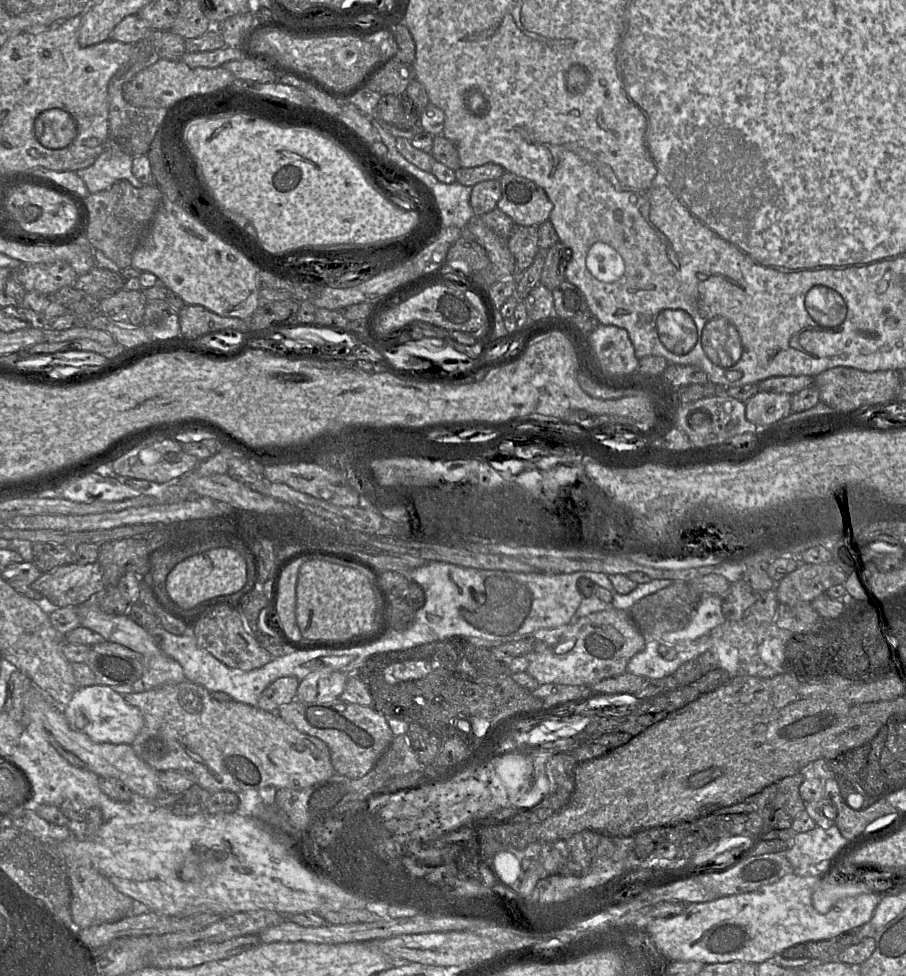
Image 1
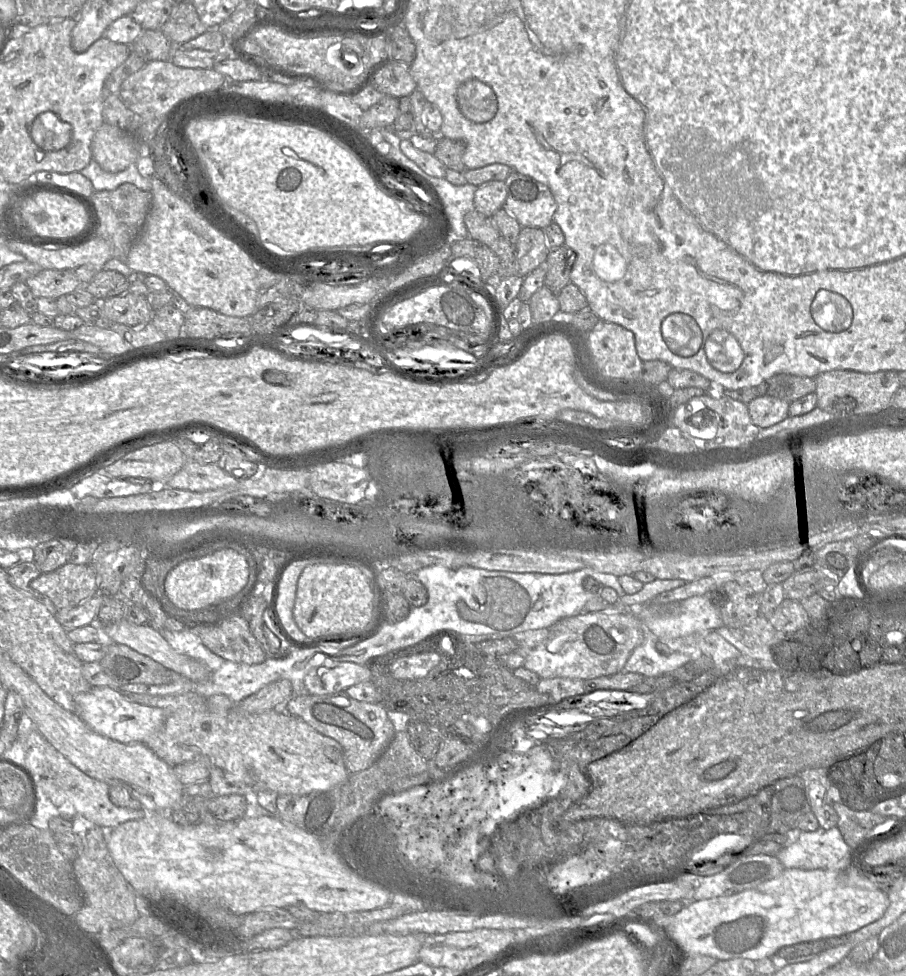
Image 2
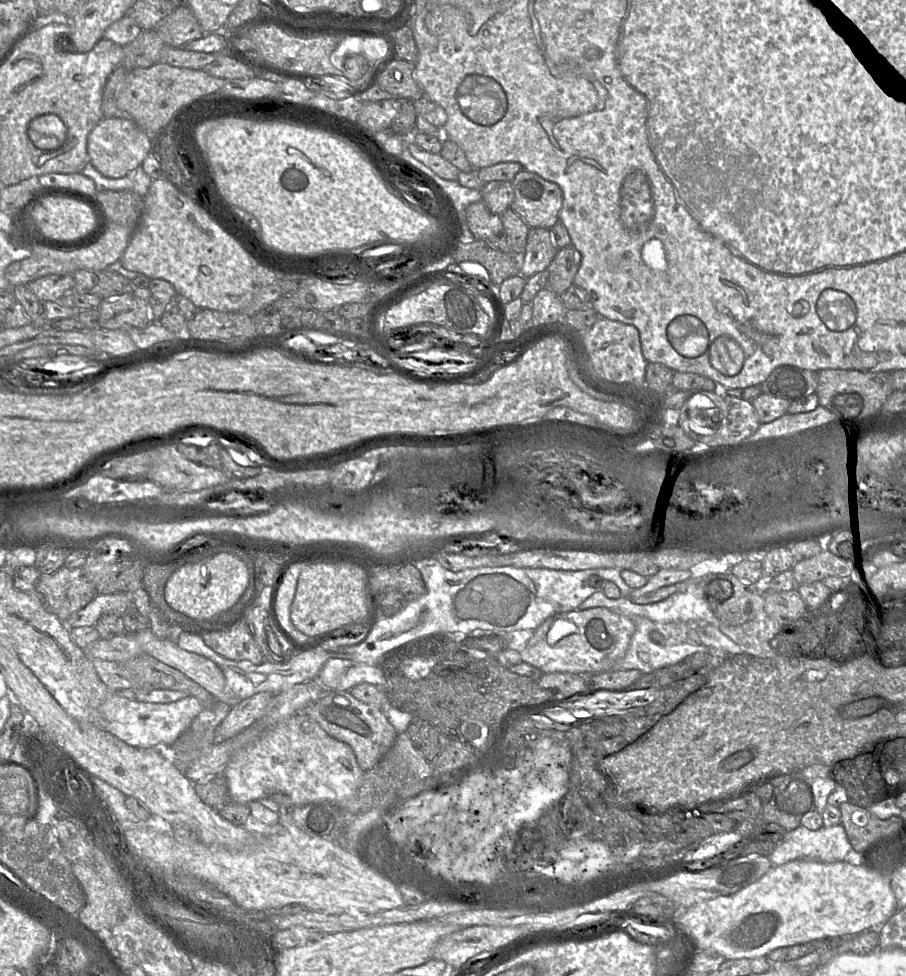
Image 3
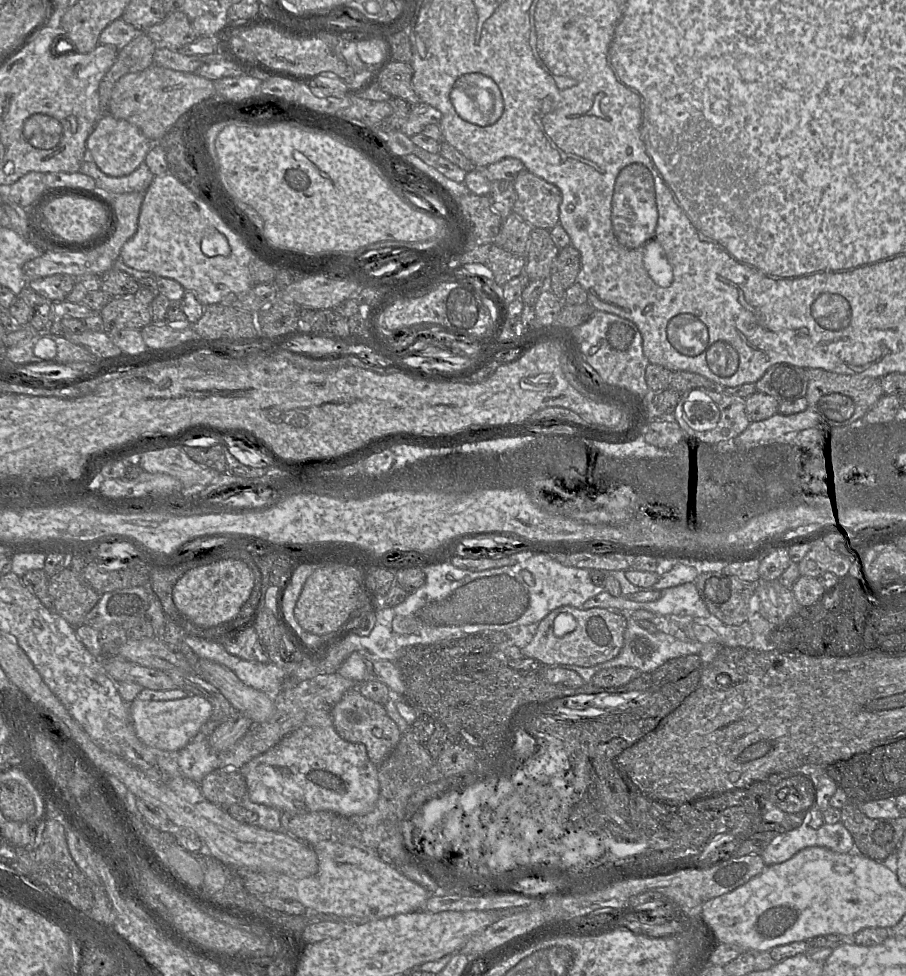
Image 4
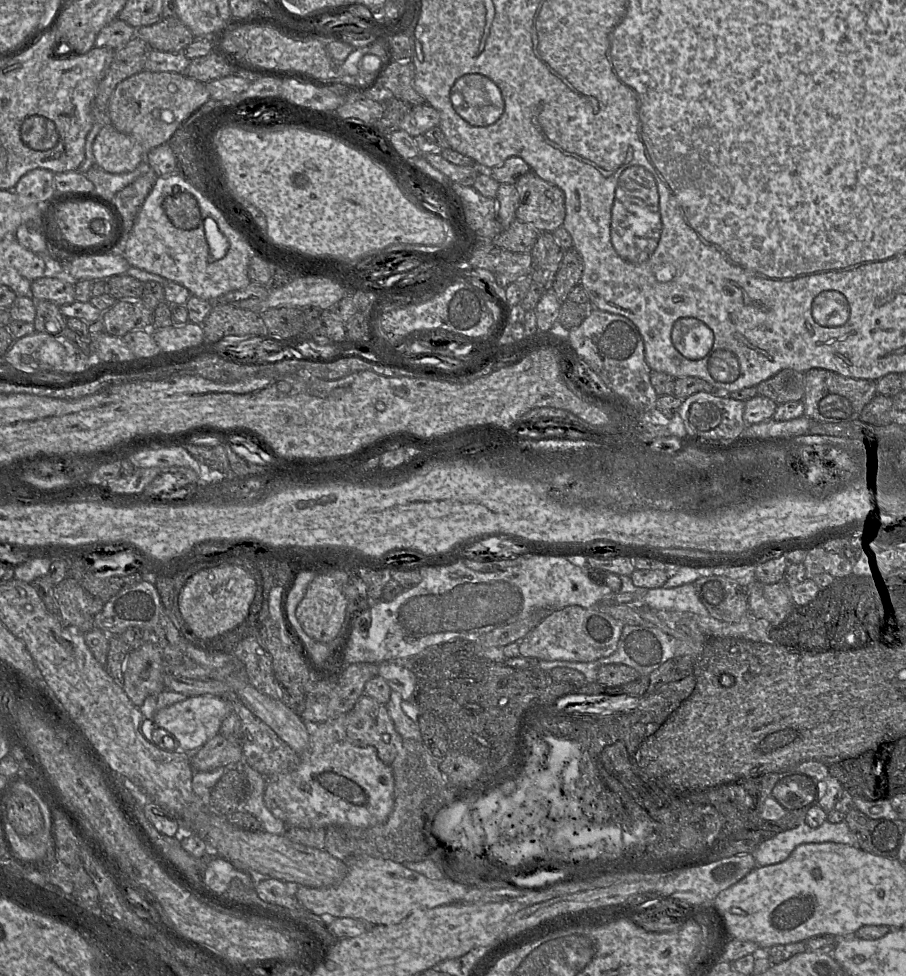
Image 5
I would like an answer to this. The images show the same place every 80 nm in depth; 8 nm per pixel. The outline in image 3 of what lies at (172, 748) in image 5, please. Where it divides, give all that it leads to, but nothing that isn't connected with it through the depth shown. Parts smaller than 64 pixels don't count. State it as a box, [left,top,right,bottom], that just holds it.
[101,692,205,748]

